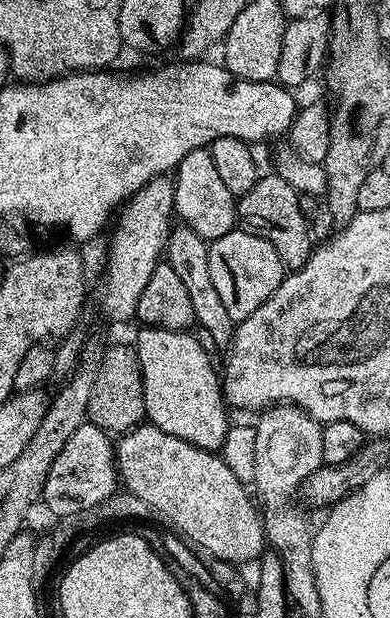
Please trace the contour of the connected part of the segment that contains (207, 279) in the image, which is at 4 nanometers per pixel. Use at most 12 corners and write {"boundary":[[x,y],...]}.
{"boundary":[[184,224],[163,258],[189,295],[194,323],[228,351],[235,323],[211,280],[209,242]]}

